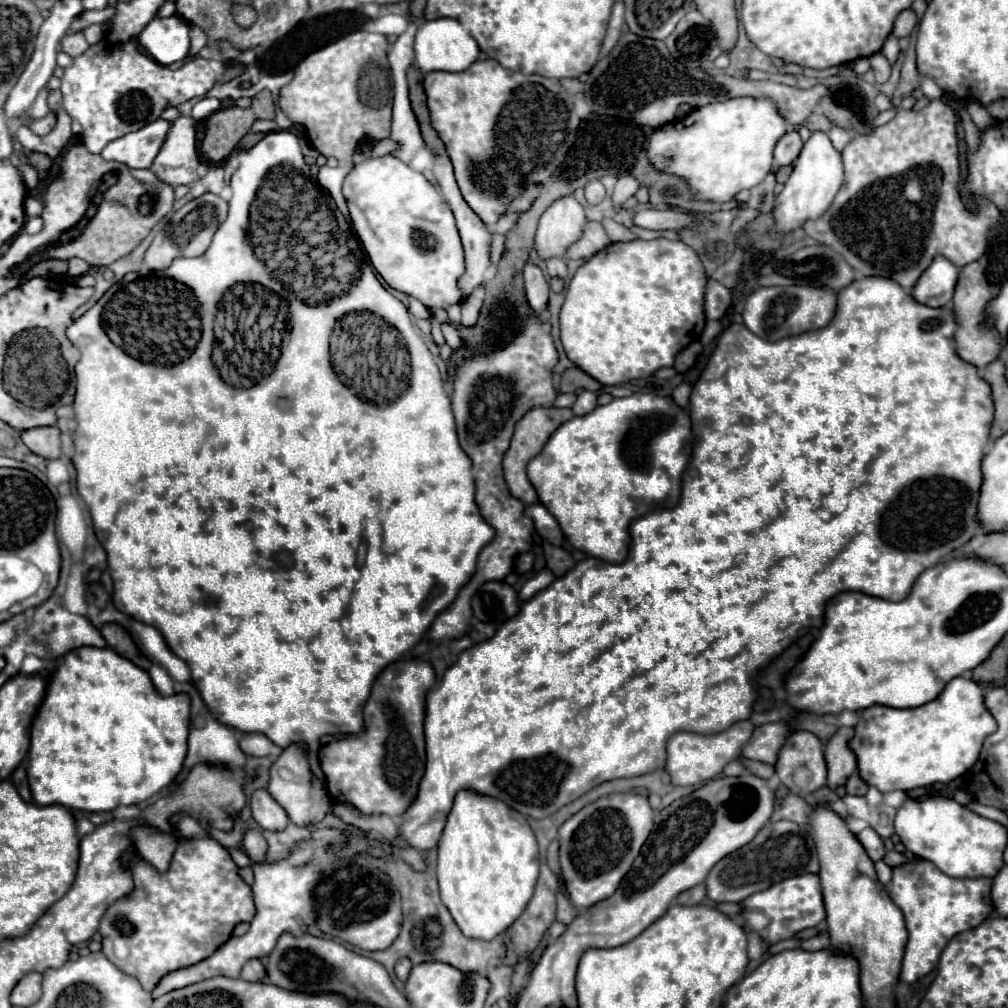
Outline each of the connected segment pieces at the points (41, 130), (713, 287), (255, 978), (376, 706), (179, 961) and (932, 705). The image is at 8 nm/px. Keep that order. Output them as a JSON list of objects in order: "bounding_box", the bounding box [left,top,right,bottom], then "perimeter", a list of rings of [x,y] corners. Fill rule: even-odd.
[{"bounding_box":[27,115,55,135],"perimeter":[[[45,115],[43,119],[33,119],[27,125],[35,135],[47,135],[55,127],[55,115]]]},{"bounding_box":[705,281,733,319],"perimeter":[[[717,281],[707,283],[705,291],[705,317],[707,319],[721,319],[733,301],[733,291]]]},{"bounding_box":[241,959,265,983],"perimeter":[[[257,959],[247,961],[245,967],[243,967],[243,971],[241,971],[241,979],[249,981],[249,983],[265,981],[265,967],[261,965],[261,961],[257,961]]]},{"bounding_box":[319,659,435,817],"perimeter":[[[399,659],[383,669],[379,679],[373,683],[371,697],[365,703],[365,731],[363,735],[343,737],[325,745],[319,755],[321,769],[327,779],[327,789],[333,803],[351,803],[365,815],[383,813],[389,817],[399,817],[411,805],[417,795],[417,785],[425,769],[425,737],[423,737],[423,717],[425,717],[425,693],[435,683],[435,669],[427,661]]]},{"bounding_box":[99,839,255,991],"perimeter":[[[215,839],[179,841],[167,871],[157,871],[135,851],[127,851],[121,857],[121,863],[131,873],[135,887],[127,897],[117,899],[109,905],[109,909],[101,917],[99,935],[103,937],[101,943],[107,959],[111,959],[111,963],[115,963],[123,973],[137,977],[147,991],[153,991],[163,975],[191,967],[213,955],[231,937],[235,925],[243,921],[249,923],[255,915],[251,887],[239,879],[237,865],[233,863],[225,847],[221,847]]]},{"bounding_box":[849,677,997,793],"perimeter":[[[965,677],[951,679],[941,695],[921,707],[915,709],[893,709],[885,705],[873,705],[861,713],[859,723],[855,725],[855,735],[849,743],[849,747],[857,755],[857,769],[859,777],[871,785],[877,787],[881,793],[889,791],[911,791],[917,787],[931,787],[935,783],[949,783],[955,777],[969,771],[981,751],[983,739],[997,731],[997,721],[983,705],[983,691],[981,687]],[[869,739],[871,745],[863,745],[861,741]]]}]

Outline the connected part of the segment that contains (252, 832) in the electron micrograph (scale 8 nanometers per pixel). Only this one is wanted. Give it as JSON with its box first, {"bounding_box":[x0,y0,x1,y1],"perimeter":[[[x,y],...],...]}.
{"bounding_box":[243,829,267,863],"perimeter":[[[247,829],[245,837],[243,837],[243,845],[245,845],[245,849],[247,849],[247,855],[251,857],[251,863],[263,861],[267,843],[265,843],[265,837],[261,835],[261,831],[257,831],[257,829]]]}

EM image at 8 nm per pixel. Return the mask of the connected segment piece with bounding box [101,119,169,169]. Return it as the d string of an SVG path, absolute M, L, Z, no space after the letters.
M157 119L139 131L127 133L115 141L111 141L103 151L101 157L109 161L125 163L127 167L147 169L151 167L155 155L159 153L159 147L167 135L169 121Z

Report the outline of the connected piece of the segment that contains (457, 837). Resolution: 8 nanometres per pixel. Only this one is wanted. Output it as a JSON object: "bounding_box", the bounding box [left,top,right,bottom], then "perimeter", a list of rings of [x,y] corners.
{"bounding_box":[437,791,539,939],"perimeter":[[[459,791],[439,841],[437,879],[441,901],[451,917],[473,939],[495,939],[531,901],[539,877],[539,849],[527,819],[503,801]]]}

